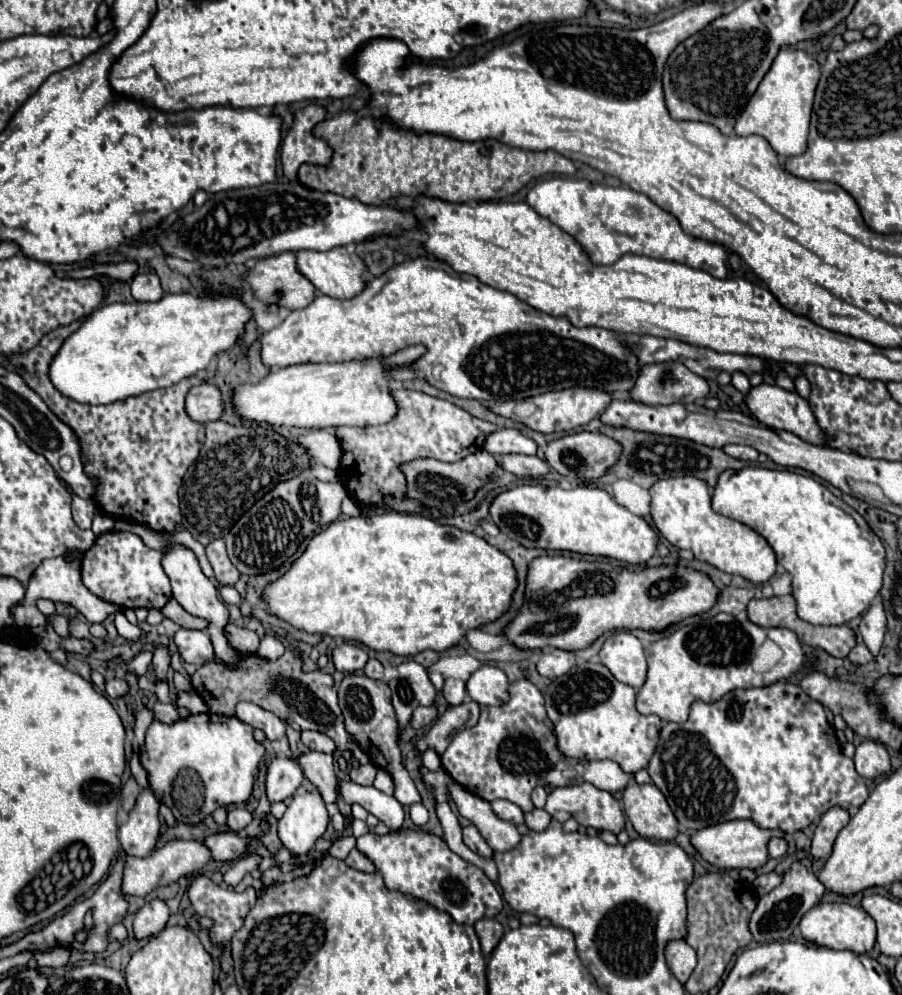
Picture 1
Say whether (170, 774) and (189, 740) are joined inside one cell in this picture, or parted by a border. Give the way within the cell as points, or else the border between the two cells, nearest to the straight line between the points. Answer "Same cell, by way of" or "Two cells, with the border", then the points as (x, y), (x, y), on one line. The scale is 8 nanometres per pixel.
Same cell, by way of (175, 768), (192, 756)

